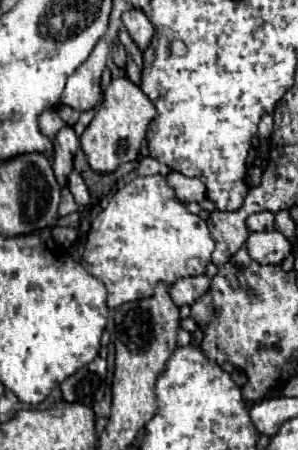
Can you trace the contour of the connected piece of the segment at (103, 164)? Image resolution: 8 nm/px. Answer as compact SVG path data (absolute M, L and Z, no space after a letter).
M126 76L114 78L104 90L104 100L90 126L80 136L82 150L88 156L90 168L96 172L114 172L120 164L134 162L140 152L140 144L146 136L148 124L154 120L156 108L152 100L142 92L140 86L130 82Z

